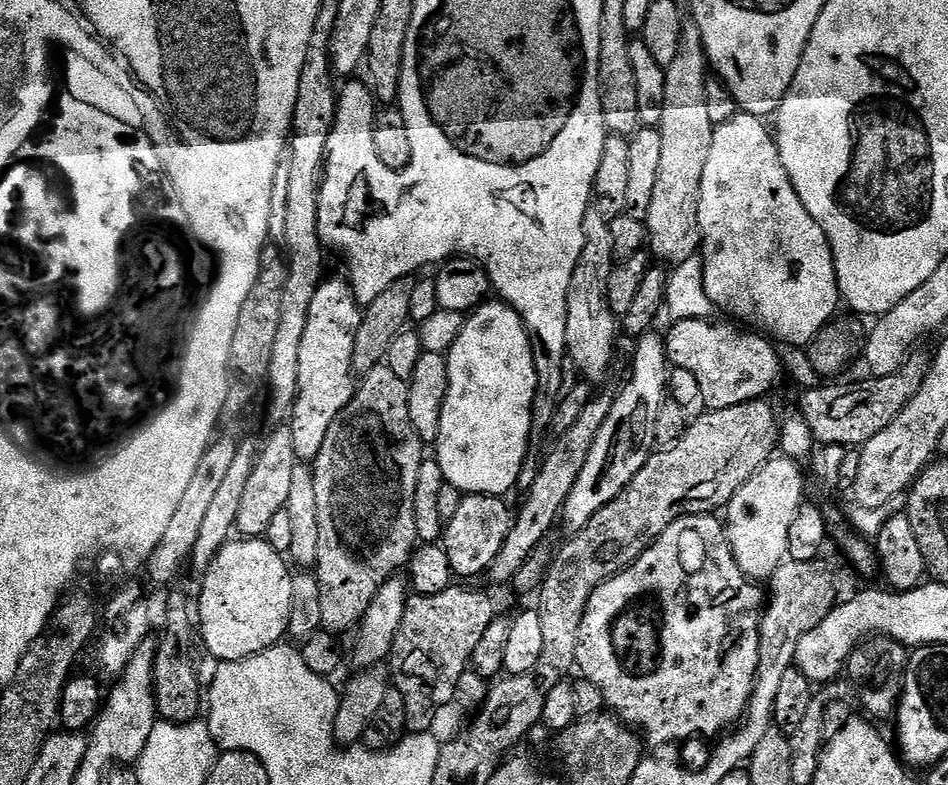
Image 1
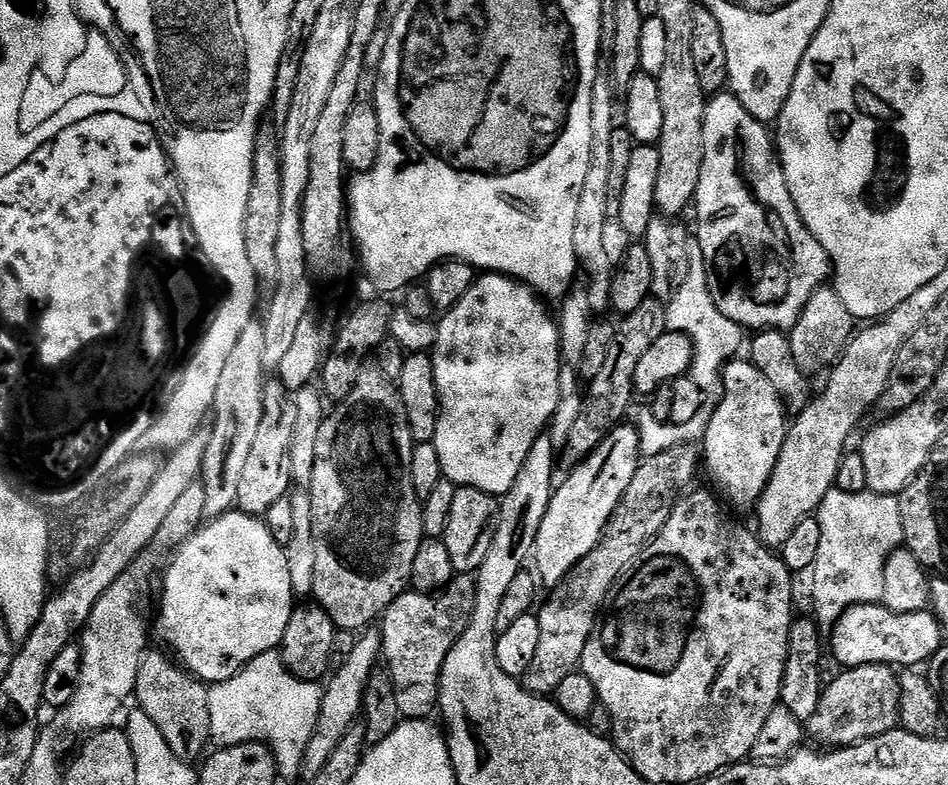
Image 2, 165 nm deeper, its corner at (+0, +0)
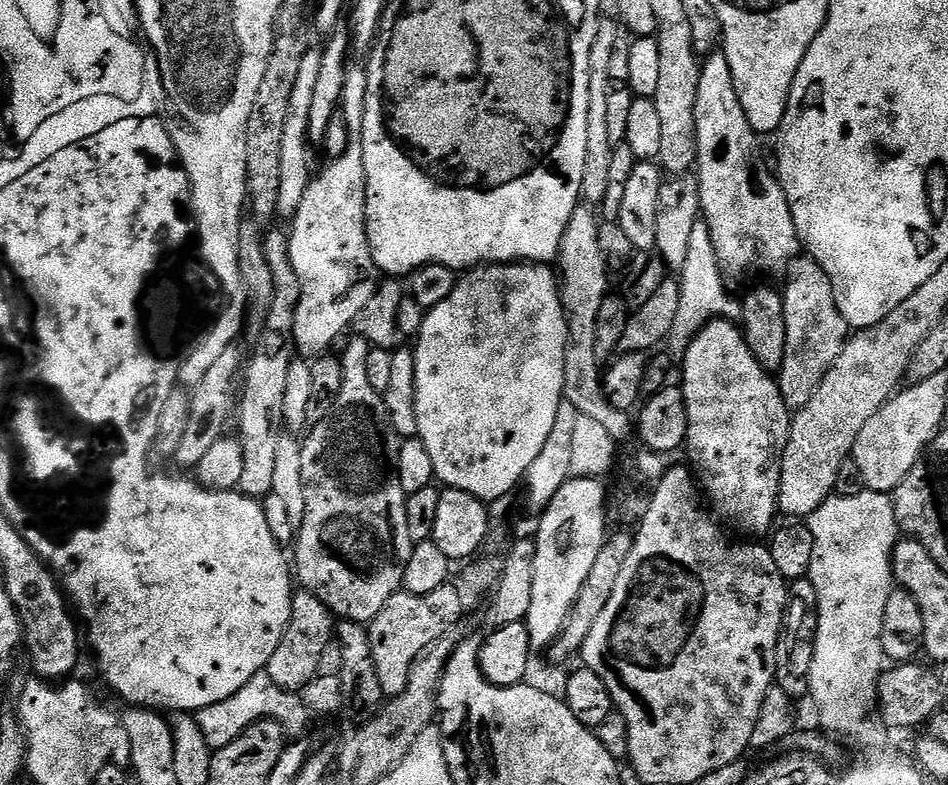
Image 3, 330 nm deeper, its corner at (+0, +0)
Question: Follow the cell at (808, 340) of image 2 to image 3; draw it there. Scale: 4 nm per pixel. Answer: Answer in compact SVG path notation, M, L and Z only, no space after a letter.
M797 258L788 265L788 285L782 288L786 314L786 354L778 373L780 393L790 410L799 410L814 398L822 378L834 366L850 339L846 318L836 305L832 280L811 258Z

